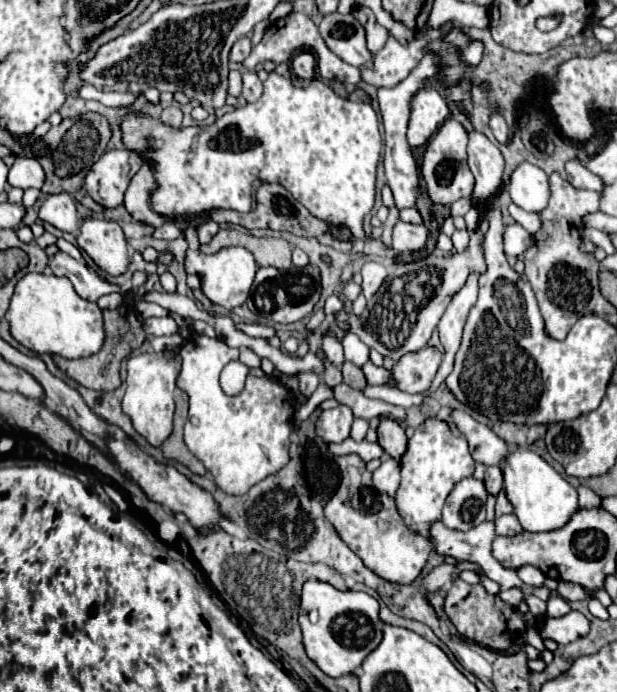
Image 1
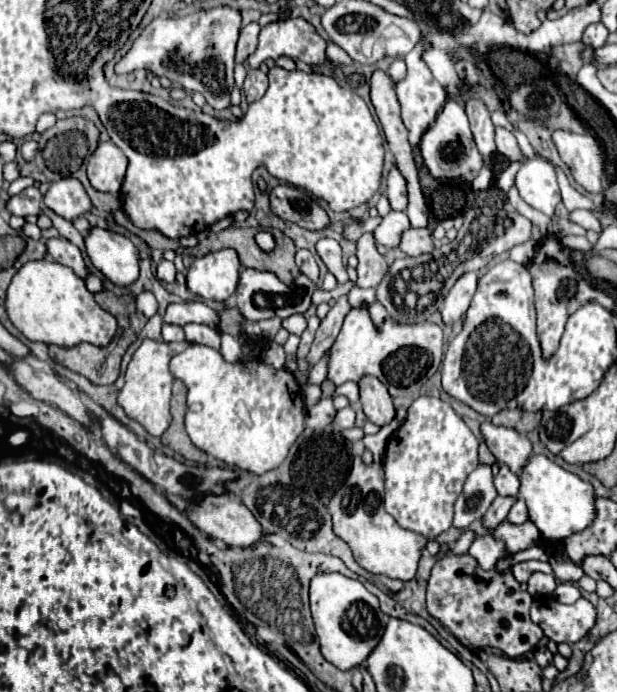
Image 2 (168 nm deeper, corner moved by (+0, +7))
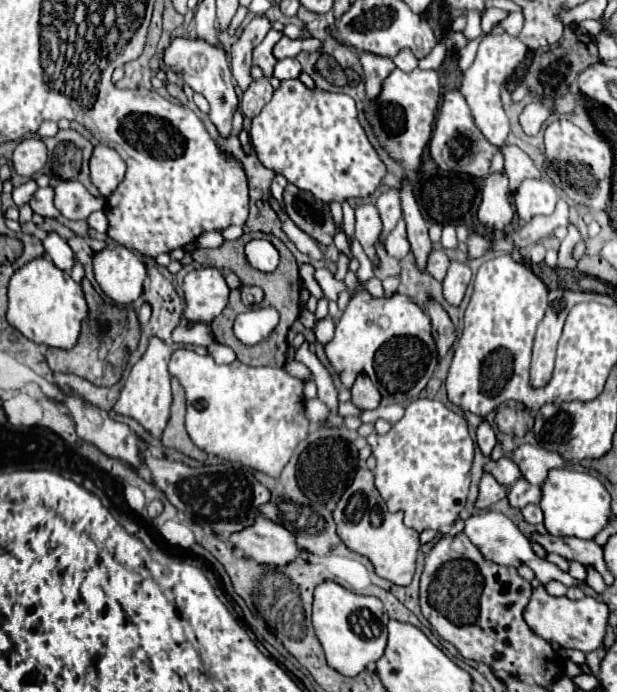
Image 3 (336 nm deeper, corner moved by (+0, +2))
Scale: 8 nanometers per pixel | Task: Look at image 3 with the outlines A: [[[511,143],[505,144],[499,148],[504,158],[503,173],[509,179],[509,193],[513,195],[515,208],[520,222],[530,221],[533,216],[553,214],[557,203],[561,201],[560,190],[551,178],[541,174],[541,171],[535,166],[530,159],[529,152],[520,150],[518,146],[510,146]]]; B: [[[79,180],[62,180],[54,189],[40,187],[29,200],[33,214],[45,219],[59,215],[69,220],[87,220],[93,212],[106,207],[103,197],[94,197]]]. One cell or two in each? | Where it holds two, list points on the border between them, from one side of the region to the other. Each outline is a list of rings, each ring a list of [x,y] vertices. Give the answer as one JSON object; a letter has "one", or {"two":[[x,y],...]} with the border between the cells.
{"A":{"two":[[543,175],[527,177],[512,194]]},"B":{"two":[[53,189],[53,205],[60,214]]}}

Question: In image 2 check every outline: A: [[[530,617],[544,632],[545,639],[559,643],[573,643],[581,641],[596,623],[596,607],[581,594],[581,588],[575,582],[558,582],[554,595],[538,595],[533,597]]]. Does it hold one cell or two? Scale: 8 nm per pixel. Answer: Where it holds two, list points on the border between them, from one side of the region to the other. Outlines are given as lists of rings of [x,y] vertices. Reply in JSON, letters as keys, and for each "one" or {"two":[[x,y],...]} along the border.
{"A":{"two":[[554,594],[558,600],[564,603],[573,602],[580,596],[583,596]]}}

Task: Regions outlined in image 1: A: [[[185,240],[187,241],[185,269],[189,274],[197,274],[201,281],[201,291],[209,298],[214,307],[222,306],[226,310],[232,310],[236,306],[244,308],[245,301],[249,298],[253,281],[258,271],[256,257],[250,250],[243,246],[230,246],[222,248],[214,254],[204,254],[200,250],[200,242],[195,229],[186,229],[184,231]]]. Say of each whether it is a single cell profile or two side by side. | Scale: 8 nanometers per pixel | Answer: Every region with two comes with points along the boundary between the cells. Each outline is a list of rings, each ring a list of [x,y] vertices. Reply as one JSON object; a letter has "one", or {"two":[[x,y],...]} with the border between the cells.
{"A":"one"}

